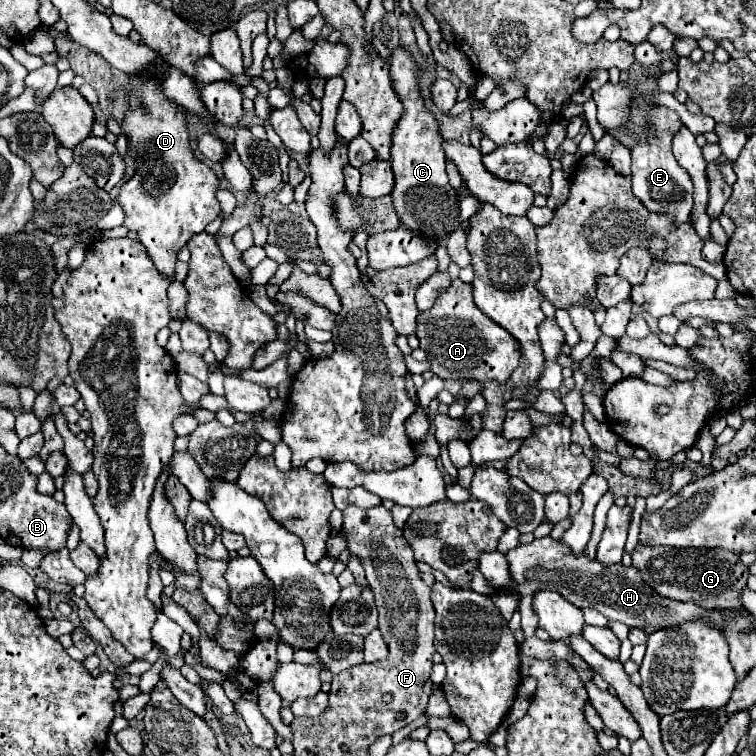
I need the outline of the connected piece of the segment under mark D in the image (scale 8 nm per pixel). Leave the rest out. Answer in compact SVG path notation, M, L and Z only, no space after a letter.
M134 77L128 83L132 101L130 113L124 119L124 133L136 151L136 173L122 185L118 203L122 205L128 229L136 229L138 239L146 247L158 273L164 277L176 277L178 251L198 233L206 229L220 213L220 205L214 197L218 189L216 173L200 163L188 147L186 111L168 101L162 87L152 77Z

